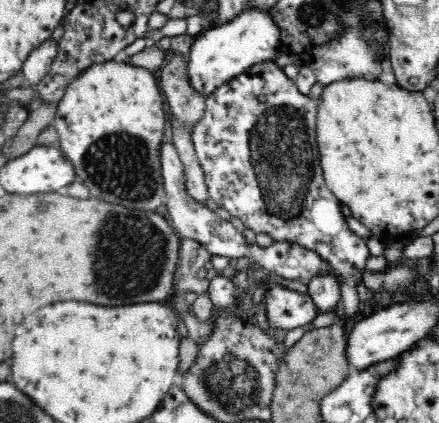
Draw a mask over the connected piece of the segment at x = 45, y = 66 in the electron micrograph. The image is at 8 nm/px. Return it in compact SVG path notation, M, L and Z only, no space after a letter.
M48 38L28 55L21 68L26 84L34 85L36 82L40 82L40 78L44 78L48 74L48 70L50 70L50 66L58 53L58 46L58 40Z

